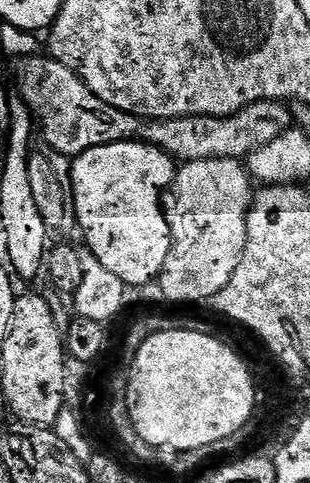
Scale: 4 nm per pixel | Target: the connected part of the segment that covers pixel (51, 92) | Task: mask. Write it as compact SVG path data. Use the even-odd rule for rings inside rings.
M51 57L21 58L16 67L16 87L19 98L32 110L33 116L38 120L38 127L44 130L44 139L60 155L75 157L86 149L94 149L111 143L127 143L140 140L145 143L153 143L161 147L165 153L181 164L194 161L206 161L207 159L239 159L247 160L262 145L270 145L274 137L282 137L282 133L293 126L289 108L283 102L263 99L257 103L246 105L233 115L187 115L186 117L174 117L173 119L139 119L137 115L122 113L122 109L114 109L114 105L106 105L102 97L98 97L85 85L83 79L79 79L66 65Z

